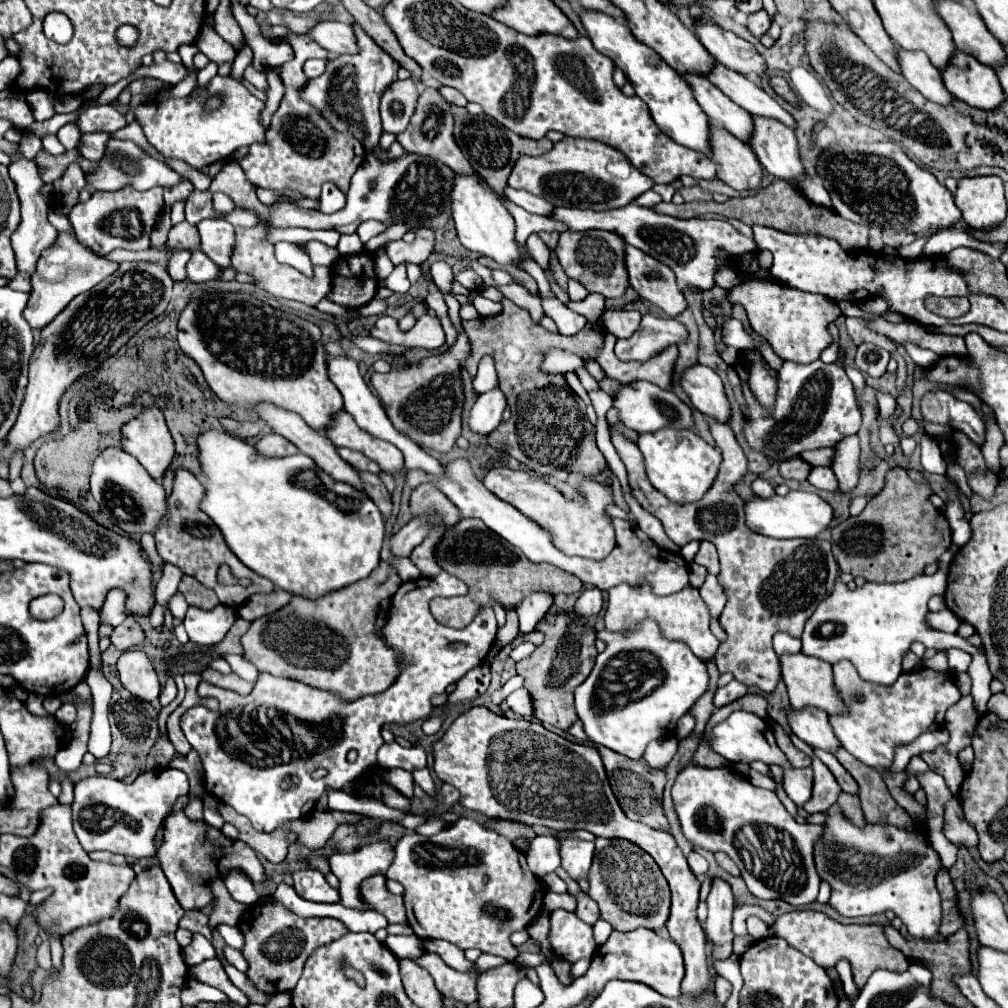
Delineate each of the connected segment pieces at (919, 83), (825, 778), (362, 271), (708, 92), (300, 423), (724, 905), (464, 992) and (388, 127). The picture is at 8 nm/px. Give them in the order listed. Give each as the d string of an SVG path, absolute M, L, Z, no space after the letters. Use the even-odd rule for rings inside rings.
M898 48L902 76L930 102L940 106L954 106L954 96L944 88L942 72L932 66L924 52L904 52Z
M790 734L790 740L796 748L800 748L804 754L808 754L812 758L812 770L814 770L814 790L812 790L812 800L804 806L804 810L808 814L814 812L826 812L832 804L836 804L842 788L836 782L836 778L832 776L832 772L828 770L828 766L818 760L818 756L814 754L812 748L808 748L808 744L804 744L802 740L796 740L796 736Z
M368 252L338 258L334 262L334 284L326 298L346 308L360 308L368 304L378 290L374 262L376 254Z
M686 74L684 80L692 86L698 104L714 124L722 124L738 140L746 144L750 142L754 132L754 118L748 112L744 112L744 108L732 104L732 100L704 76Z
M272 404L256 406L256 412L260 414L260 418L262 418L266 424L272 426L272 430L274 430L276 434L280 434L280 436L288 438L292 444L296 444L296 448L298 448L302 454L310 456L310 458L316 462L316 466L318 466L320 470L324 470L328 476L332 476L332 478L338 480L338 482L346 482L346 484L354 486L356 490L364 492L364 486L362 486L362 478L360 478L360 474L358 474L358 472L356 472L348 462L340 460L340 456L336 454L336 446L330 444L330 440L326 438L326 434L318 434L318 432L312 430L312 428L310 428L310 426L308 426L300 416L296 416L296 414L288 412L288 410L276 408L276 406L272 406Z
M712 876L710 884L710 894L708 894L708 920L704 922L704 932L706 938L714 942L714 960L728 958L732 954L732 910L734 910L734 898L730 884L720 878Z
M432 952L414 958L414 962L432 974L436 988L442 992L442 996L462 1004L476 1002L476 982L472 974L462 974L452 970L448 964L444 964L444 960L438 954Z
M410 78L392 82L380 100L382 130L390 134L400 134L414 114L418 96L420 92Z

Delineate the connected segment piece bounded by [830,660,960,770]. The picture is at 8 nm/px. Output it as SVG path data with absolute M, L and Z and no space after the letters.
M842 660L840 664L834 664L834 682L848 706L848 714L830 718L834 734L854 758L876 770L892 766L898 746L912 744L924 732L944 728L946 710L960 700L954 674L938 674L930 668L902 672L896 684L884 688L860 680L856 668Z

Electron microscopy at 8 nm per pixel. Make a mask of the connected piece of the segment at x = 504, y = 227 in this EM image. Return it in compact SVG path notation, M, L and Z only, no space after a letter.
M456 176L454 180L454 190L452 190L452 210L454 210L454 224L458 230L460 242L482 256L492 258L494 262L506 266L520 266L524 262L524 252L520 250L516 242L516 226L512 214L500 204L500 200L484 190L476 178L472 176Z

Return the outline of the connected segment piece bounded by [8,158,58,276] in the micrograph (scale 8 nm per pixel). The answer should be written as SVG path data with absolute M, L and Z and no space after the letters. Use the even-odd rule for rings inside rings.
M18 158L18 160L10 162L8 172L16 184L16 192L18 192L20 204L22 204L22 222L16 228L16 232L12 234L12 248L16 254L16 266L18 266L18 272L26 272L32 276L36 272L36 262L38 262L40 254L56 242L58 232L48 222L48 202L42 192L46 182L42 180L42 176L38 172L38 164L34 160Z

